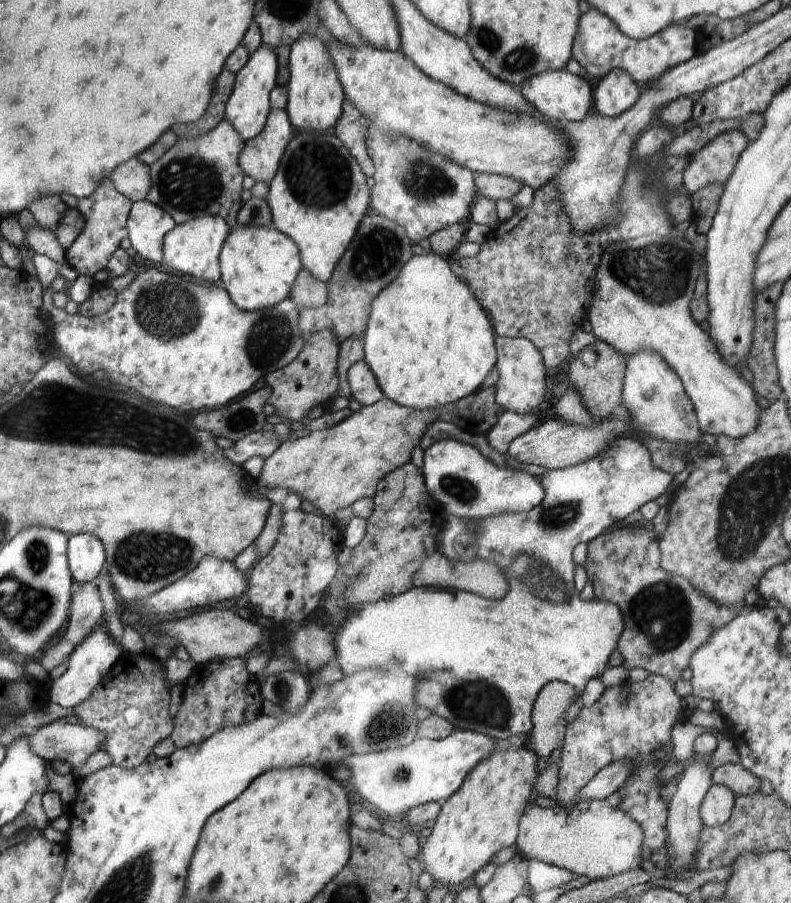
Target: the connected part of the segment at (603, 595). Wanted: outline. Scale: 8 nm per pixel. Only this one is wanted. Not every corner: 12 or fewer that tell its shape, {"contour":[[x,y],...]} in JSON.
{"contour":[[654,530],[586,543],[596,600],[625,619],[617,650],[675,684],[692,652],[750,608],[666,572]]}

